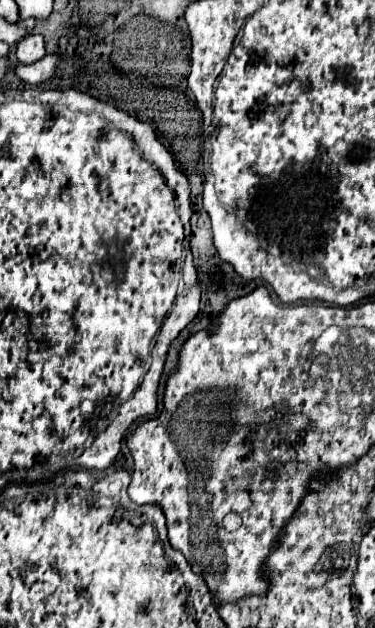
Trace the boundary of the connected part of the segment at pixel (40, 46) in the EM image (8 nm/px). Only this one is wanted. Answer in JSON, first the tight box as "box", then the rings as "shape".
{"box":[16,35,46,65],"shape":[[[26,35],[16,45],[16,59],[24,65],[40,61],[44,55],[46,55],[46,49],[44,49],[44,37],[42,35]]]}

